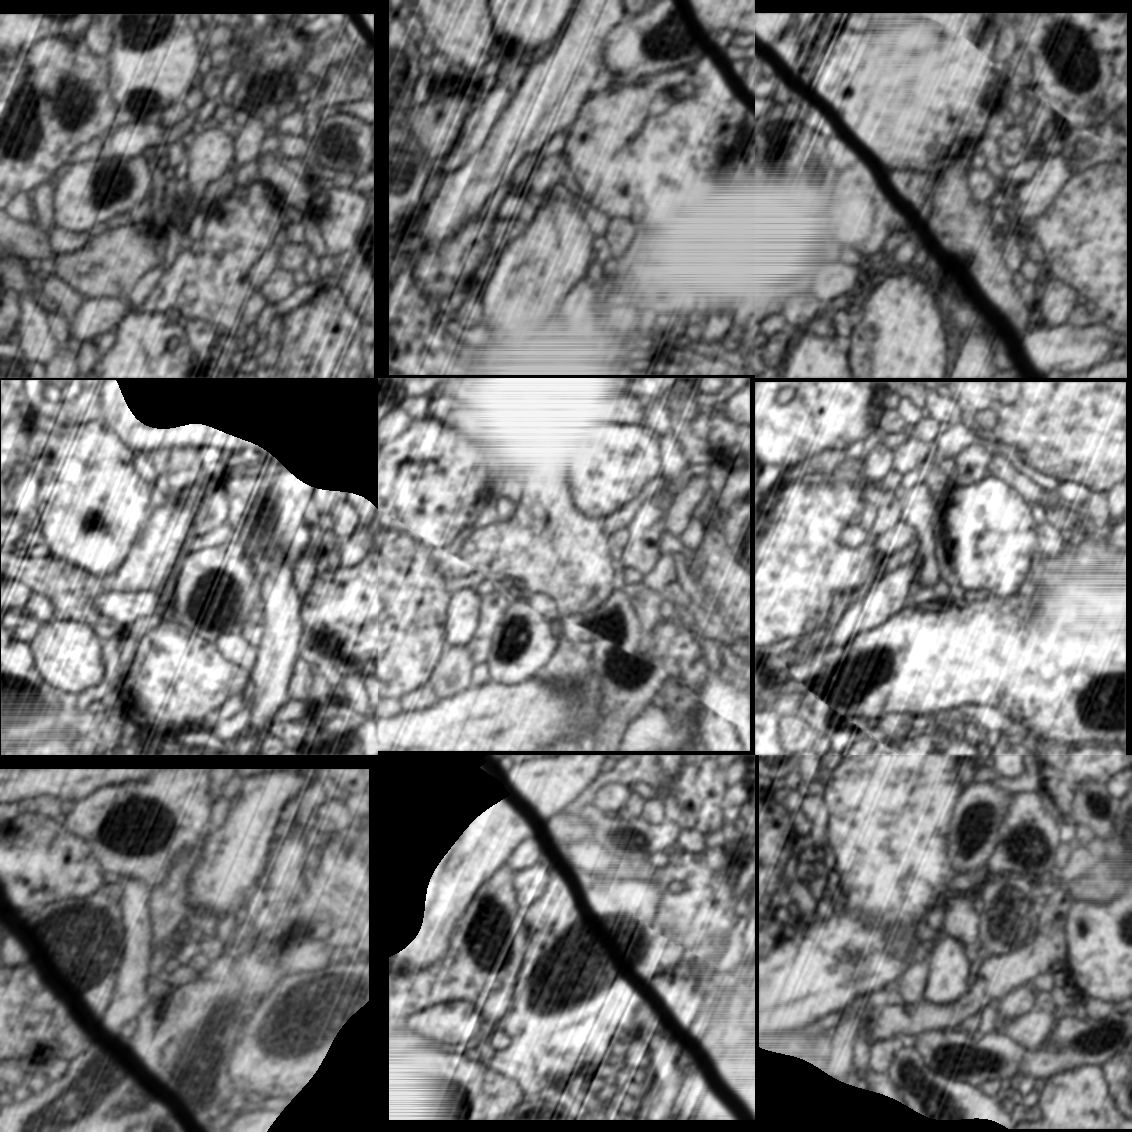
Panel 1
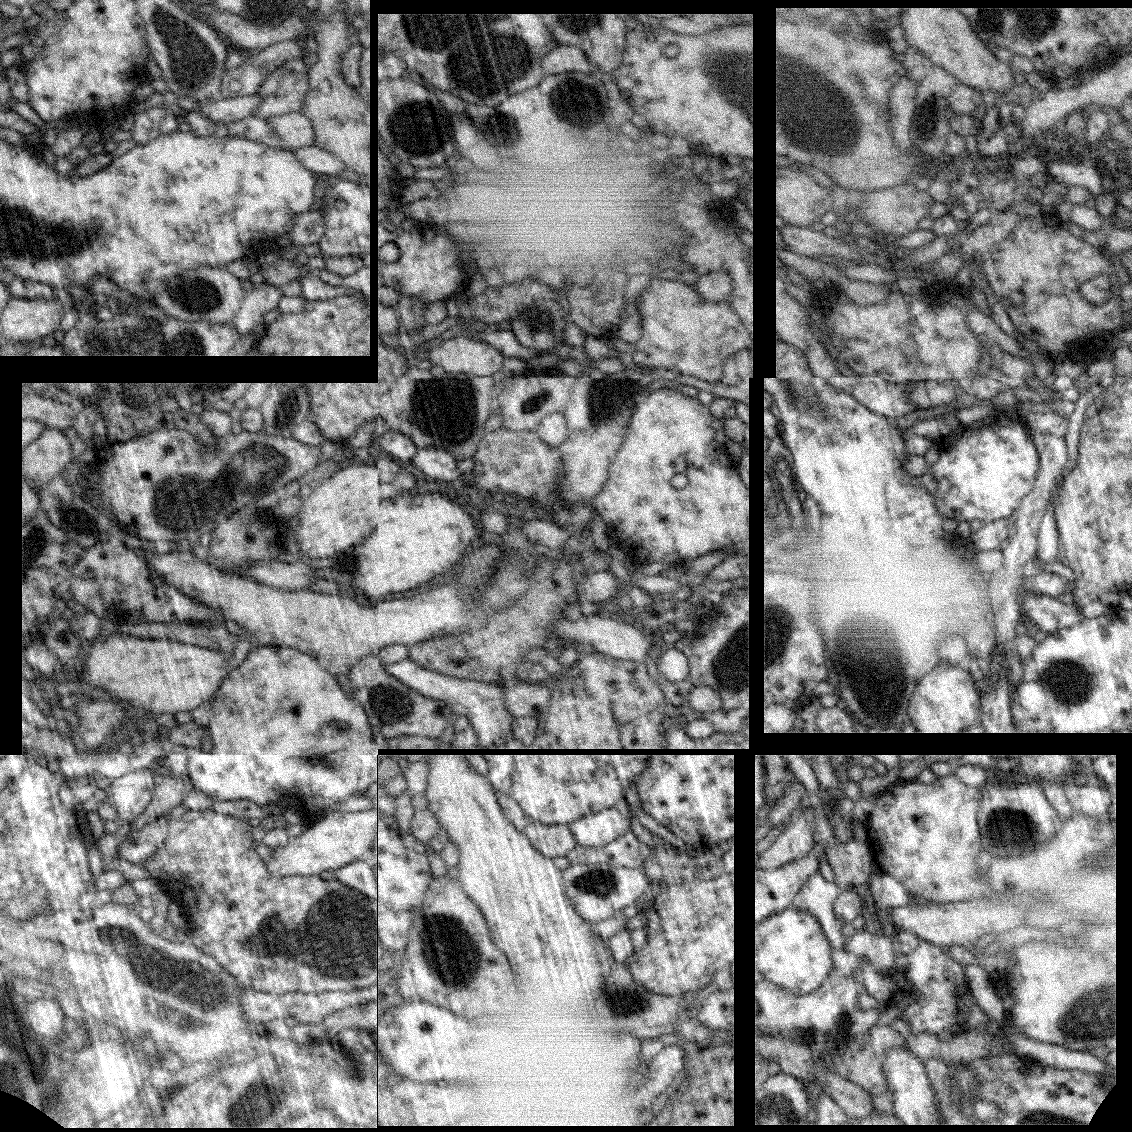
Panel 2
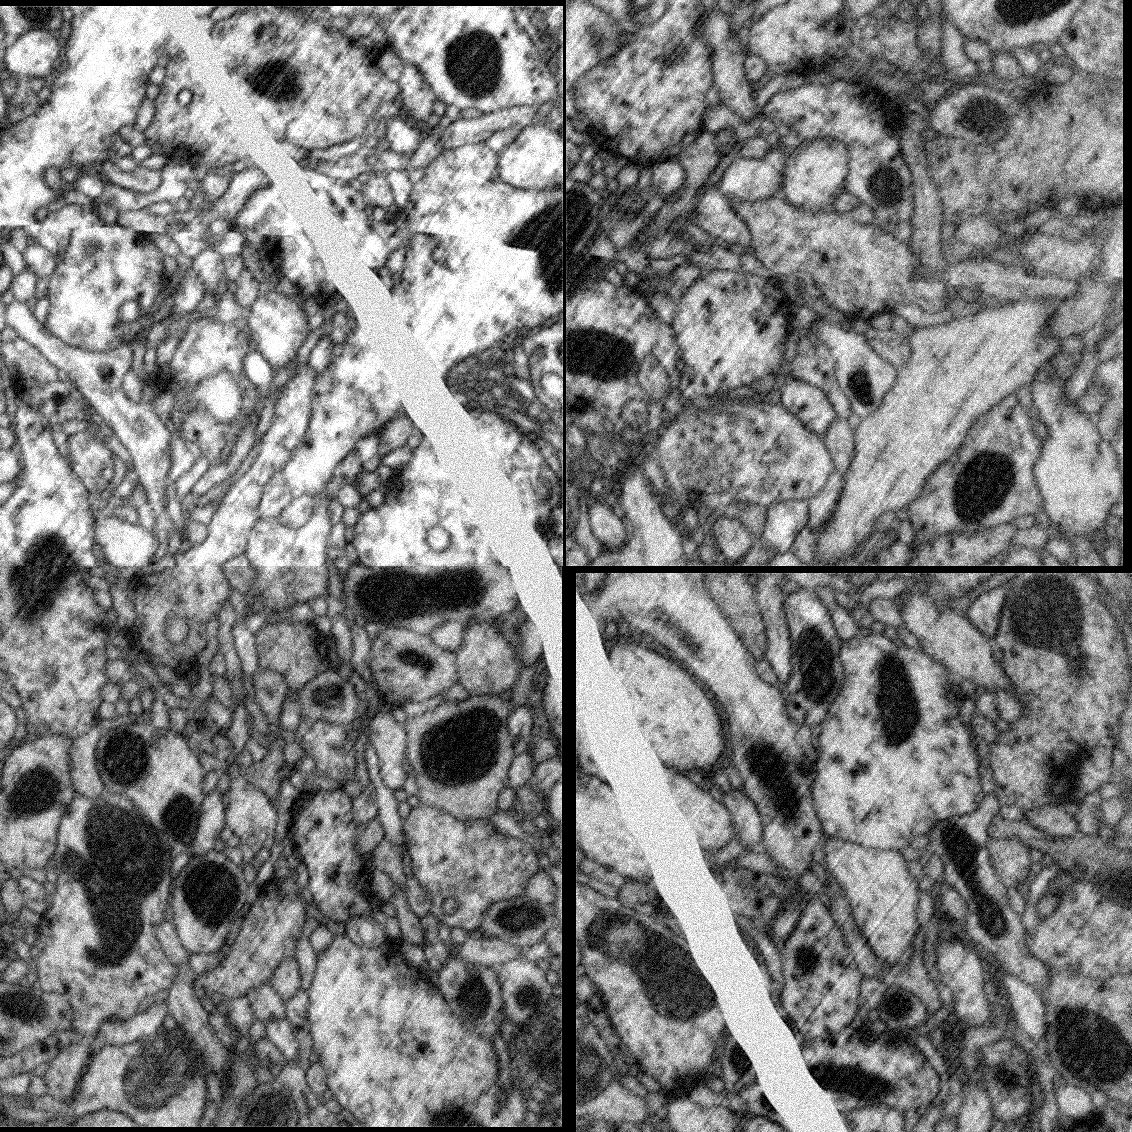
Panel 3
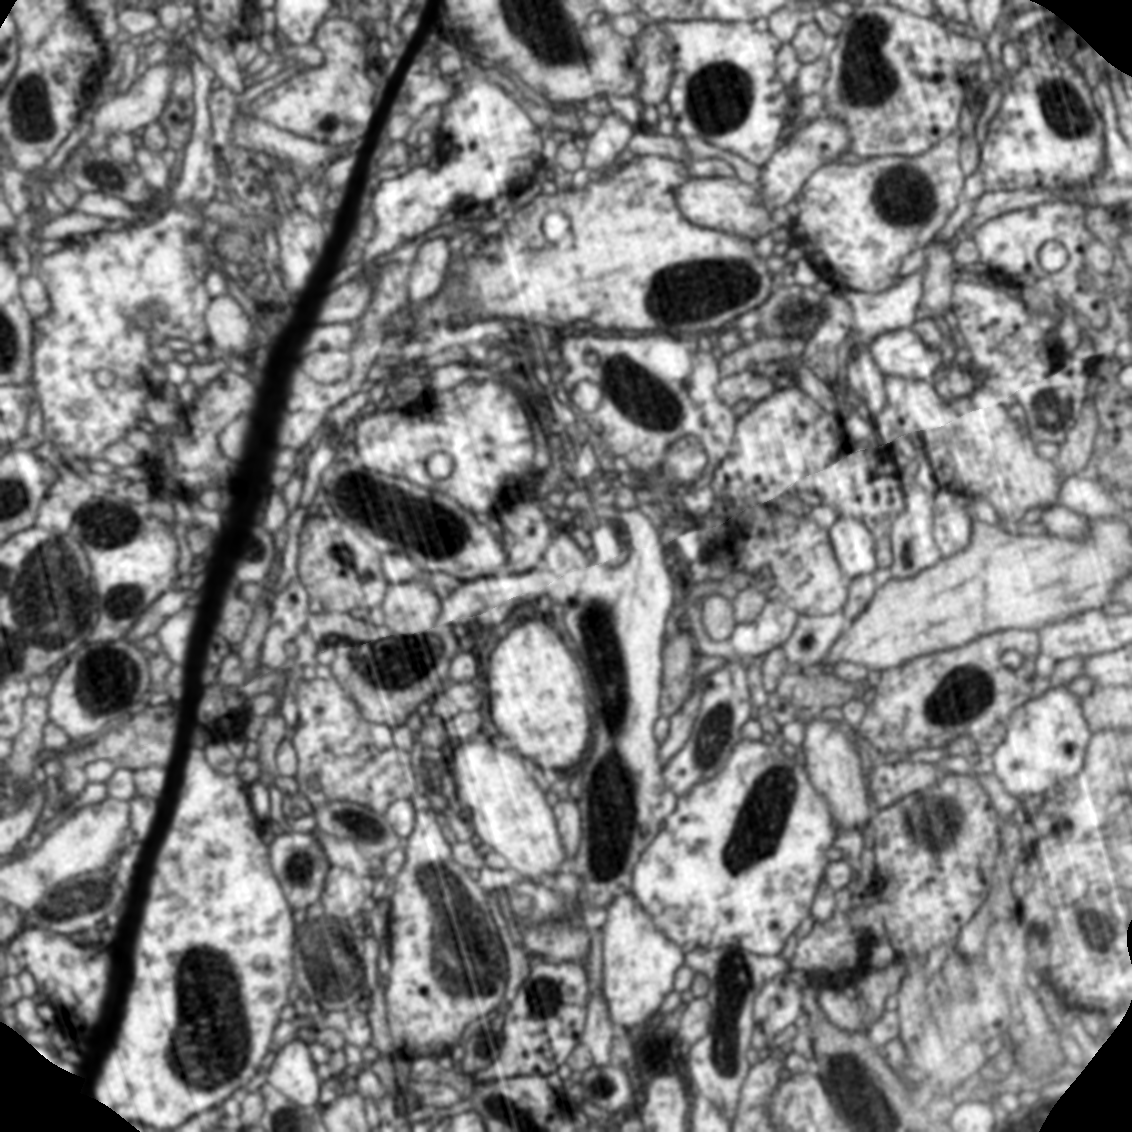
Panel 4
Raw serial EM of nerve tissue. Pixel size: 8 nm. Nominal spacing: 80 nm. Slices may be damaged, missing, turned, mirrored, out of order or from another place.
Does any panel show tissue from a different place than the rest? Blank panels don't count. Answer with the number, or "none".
none

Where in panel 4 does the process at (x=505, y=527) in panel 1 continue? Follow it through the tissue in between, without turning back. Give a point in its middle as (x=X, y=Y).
(x=976, y=449)

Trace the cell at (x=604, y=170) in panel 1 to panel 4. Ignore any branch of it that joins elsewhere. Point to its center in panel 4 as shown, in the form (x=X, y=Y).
(x=739, y=862)

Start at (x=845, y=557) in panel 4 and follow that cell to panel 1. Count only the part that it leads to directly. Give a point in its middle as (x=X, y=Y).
(x=464, y=608)

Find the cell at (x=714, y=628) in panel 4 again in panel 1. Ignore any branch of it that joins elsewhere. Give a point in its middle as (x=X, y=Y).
(x=1056, y=301)

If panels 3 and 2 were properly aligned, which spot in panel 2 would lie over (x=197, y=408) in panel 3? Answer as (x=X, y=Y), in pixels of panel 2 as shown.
(x=899, y=323)

